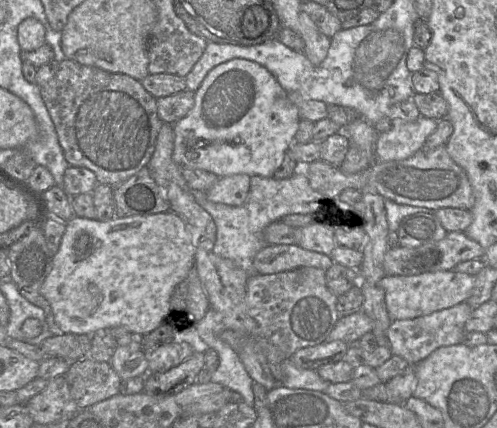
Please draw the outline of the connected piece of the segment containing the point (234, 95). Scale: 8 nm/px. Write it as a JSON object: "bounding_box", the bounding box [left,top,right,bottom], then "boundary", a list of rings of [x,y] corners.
{"bounding_box":[172,58,300,177],"boundary":[[[234,58],[209,71],[194,92],[194,106],[191,111],[172,124],[173,160],[180,167],[208,171],[218,177],[235,174],[274,177],[285,153],[295,142],[300,120],[297,106],[289,100],[287,92],[272,73],[257,62]]]}

